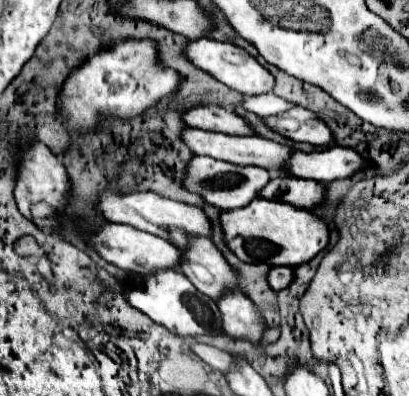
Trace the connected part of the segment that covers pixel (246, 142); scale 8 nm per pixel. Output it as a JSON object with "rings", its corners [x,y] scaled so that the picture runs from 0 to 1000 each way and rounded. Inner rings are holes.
{"rings":[[[452,321],[452,336],[443,336],[443,356],[452,356],[452,366],[462,366],[467,386],[477,386],[477,391],[506,391],[521,402],[560,407],[570,417],[628,417],[653,432],[677,432],[687,447],[697,447],[692,417],[716,381],[702,366],[682,366],[672,356],[658,356],[658,351],[643,351],[628,341],[579,346],[579,341],[550,341],[550,336],[511,336],[496,326],[472,326],[472,321]]]}

